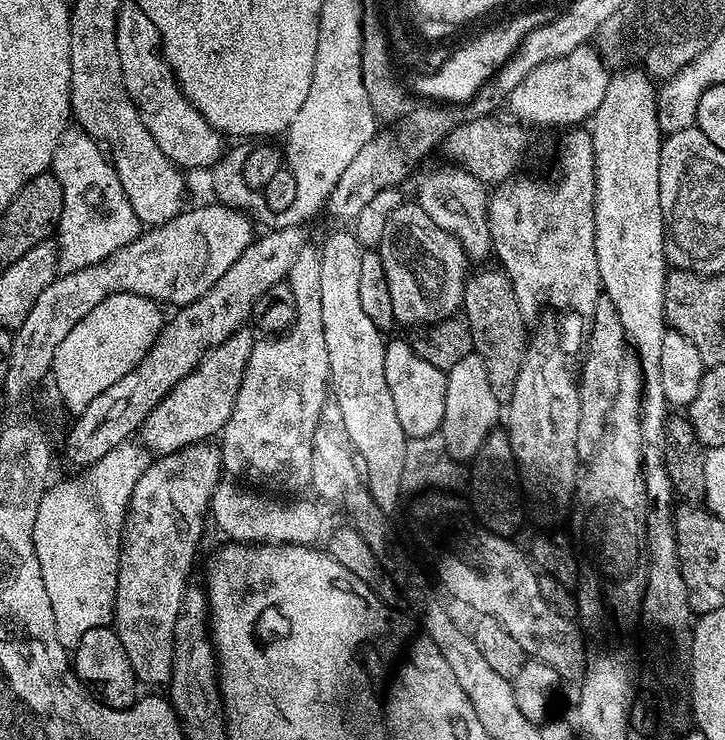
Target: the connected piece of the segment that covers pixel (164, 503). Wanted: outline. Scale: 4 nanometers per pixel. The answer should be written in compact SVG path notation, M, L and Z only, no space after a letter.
M199 442L196 444L190 444L187 447L179 448L176 452L171 452L170 454L166 454L165 456L157 455L155 459L149 463L148 468L142 475L138 478L138 482L134 482L134 492L130 494L130 502L128 503L128 510L124 513L124 518L122 521L122 527L119 529L118 535L120 537L120 559L116 565L116 614L114 617L114 627L116 629L116 633L118 634L118 642L122 642L122 650L126 650L126 658L130 658L130 666L134 670L134 674L136 675L137 681L141 685L144 684L160 684L160 686L167 685L168 679L170 678L170 674L172 673L172 639L174 638L174 622L180 616L180 603L182 602L182 598L184 597L184 590L186 585L189 583L188 580L188 571L192 568L192 559L196 556L196 543L200 540L200 535L204 532L204 520L206 524L206 517L210 512L210 505L212 502L212 495L214 494L214 490L220 485L222 482L222 465L220 462L220 449L217 447L215 443L212 442Z

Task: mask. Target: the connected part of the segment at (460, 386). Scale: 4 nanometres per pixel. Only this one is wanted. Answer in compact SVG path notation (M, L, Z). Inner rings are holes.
M478 355L467 356L459 360L453 368L447 369L449 380L446 382L446 414L439 430L444 436L443 451L456 460L471 461L480 453L482 442L488 433L497 427L496 419L501 419L501 401L494 398L490 390L490 378L486 374L486 362Z

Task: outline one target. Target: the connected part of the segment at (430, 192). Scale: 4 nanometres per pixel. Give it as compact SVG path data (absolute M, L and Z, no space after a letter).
M447 166L448 168L432 168L420 176L416 184L415 203L430 214L431 220L442 226L464 247L465 257L469 261L484 260L490 256L490 235L488 232L488 198L489 189L483 180L470 174L465 168Z

